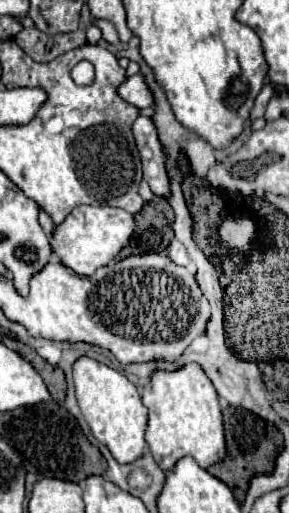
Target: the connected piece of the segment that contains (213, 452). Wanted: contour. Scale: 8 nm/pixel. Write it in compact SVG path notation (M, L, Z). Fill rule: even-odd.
M198 363L176 371L154 371L142 389L142 403L148 407L146 443L162 471L170 471L186 455L192 455L204 469L224 459L224 427L216 389Z

